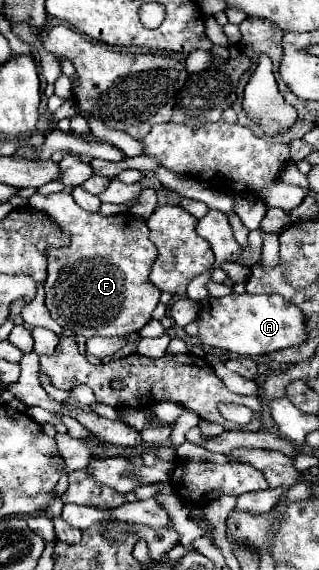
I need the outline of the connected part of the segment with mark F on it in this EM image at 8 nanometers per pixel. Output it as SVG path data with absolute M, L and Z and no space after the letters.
M35 193L29 197L29 205L51 215L61 231L69 235L69 247L49 247L47 249L47 281L45 281L45 305L51 317L61 325L73 329L77 335L83 337L123 337L141 331L153 317L153 309L159 303L161 291L149 281L151 265L157 257L157 247L149 239L149 229L141 217L131 213L103 217L99 213L85 211L79 207L71 195L67 193L53 193L53 195L39 195Z

